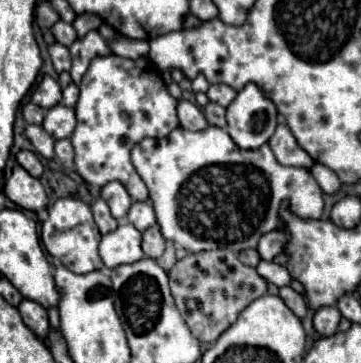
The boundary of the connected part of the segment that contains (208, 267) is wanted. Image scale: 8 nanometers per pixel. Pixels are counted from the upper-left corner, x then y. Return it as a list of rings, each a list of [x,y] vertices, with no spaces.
[[[231,250],[187,254],[171,268],[169,286],[175,304],[193,336],[209,344],[213,344],[237,320],[245,306],[267,294],[267,280],[261,278],[253,266],[245,266]]]

